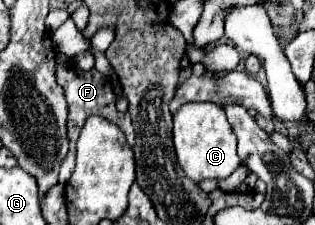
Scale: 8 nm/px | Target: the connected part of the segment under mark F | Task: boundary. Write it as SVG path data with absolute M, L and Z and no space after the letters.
M57 65L55 69L55 75L57 75L57 83L65 89L65 99L67 99L67 135L69 135L69 153L67 157L63 159L61 163L61 173L59 173L59 183L65 185L73 173L73 167L75 167L75 143L77 143L77 137L79 137L79 131L83 127L83 123L87 121L87 117L91 115L101 115L103 119L111 121L113 125L117 125L123 133L125 133L125 139L129 145L135 143L135 131L133 131L133 125L131 125L131 117L127 113L119 113L115 109L115 95L113 95L113 89L111 89L111 83L105 75L101 75L99 71L91 69L91 71L81 71L79 67L71 65L71 67L65 67L65 65Z

